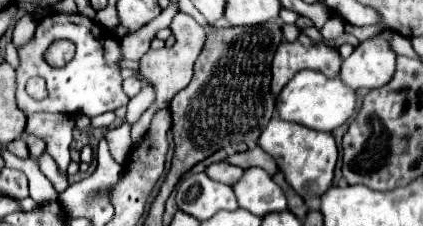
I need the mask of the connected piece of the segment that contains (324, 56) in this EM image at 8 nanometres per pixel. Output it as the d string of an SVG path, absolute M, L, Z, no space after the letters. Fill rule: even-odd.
M301 33L293 43L283 41L277 47L273 59L271 91L277 97L281 89L301 69L315 69L315 71L323 71L327 77L337 77L341 69L341 61L343 59L335 47L327 47L325 43L313 41Z

